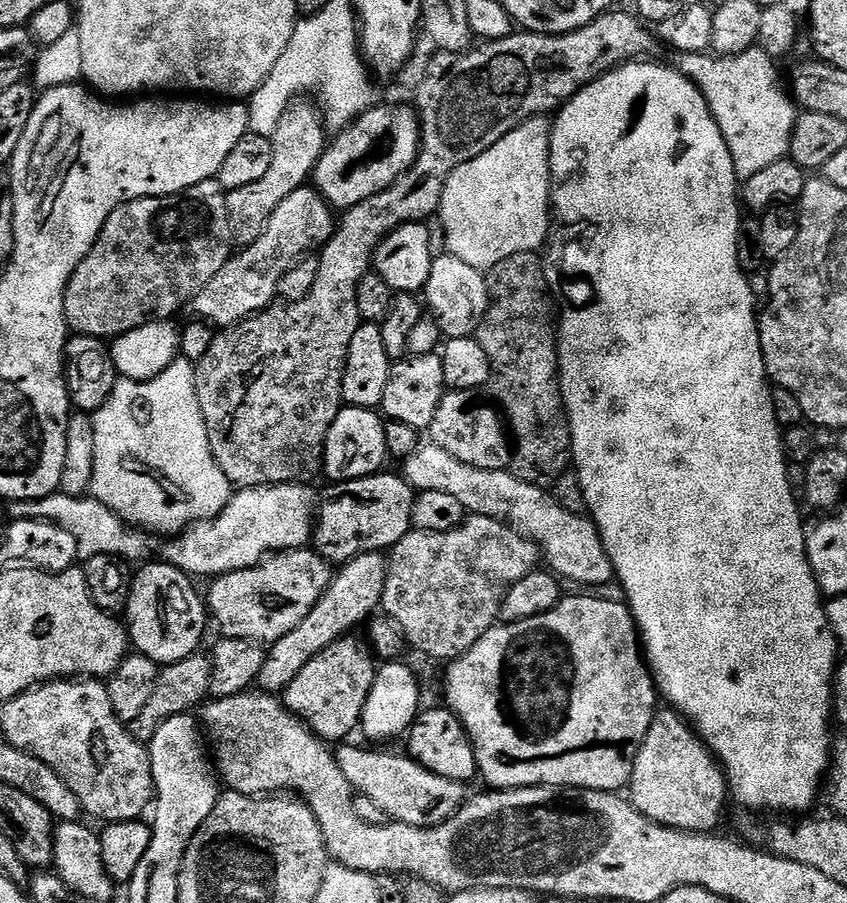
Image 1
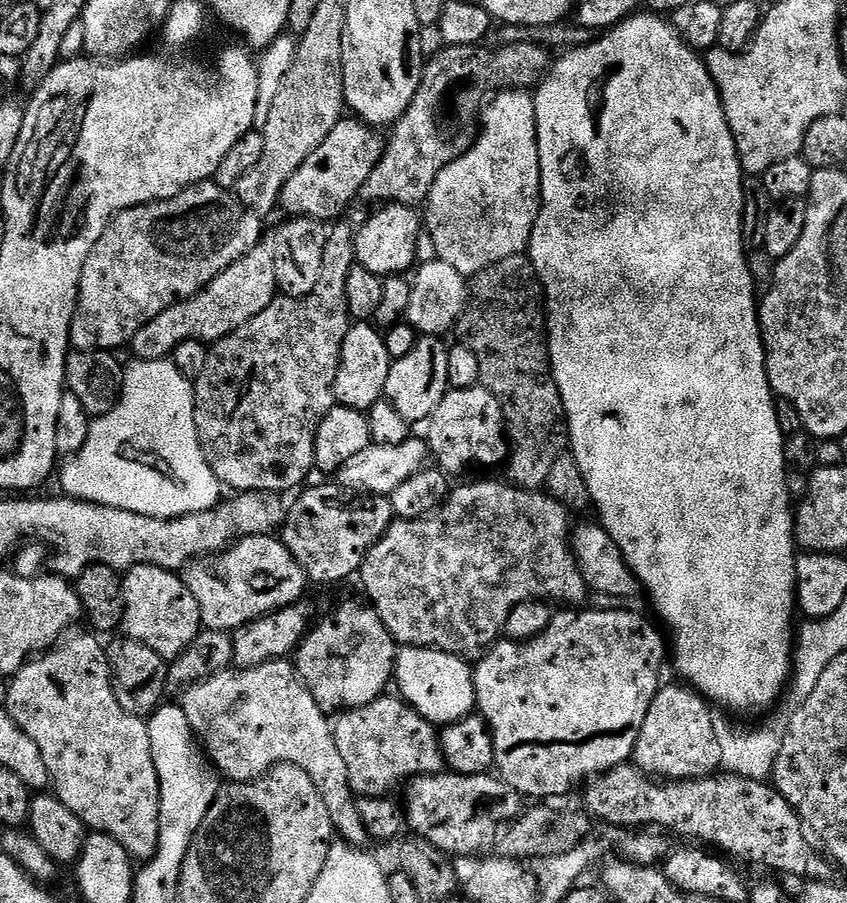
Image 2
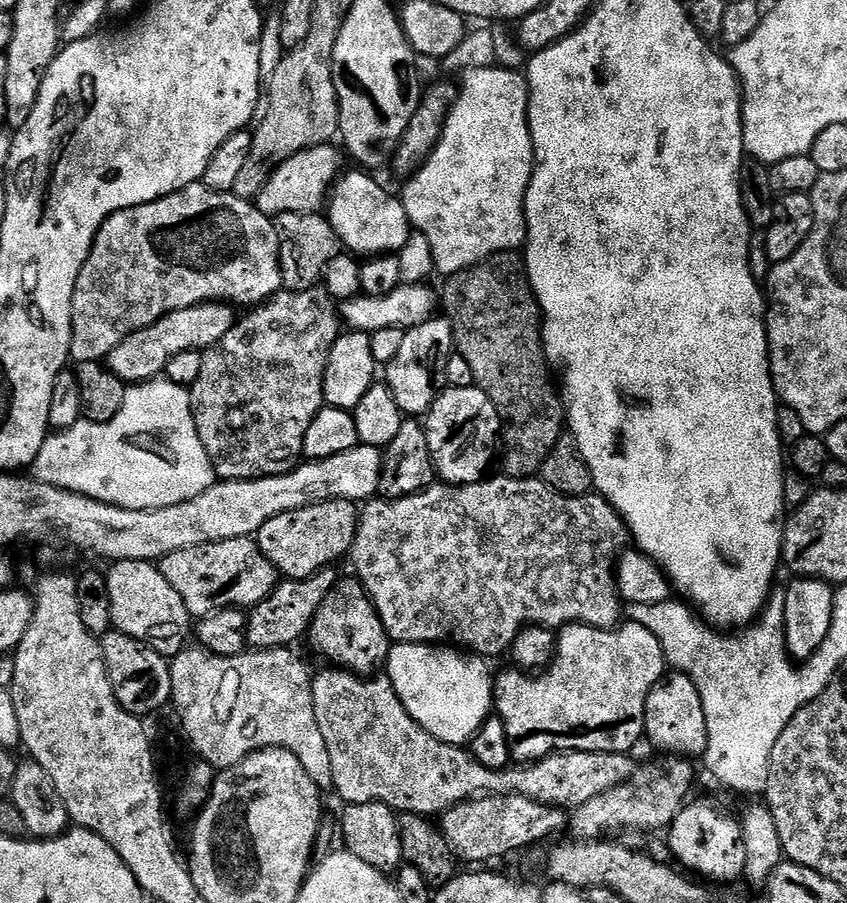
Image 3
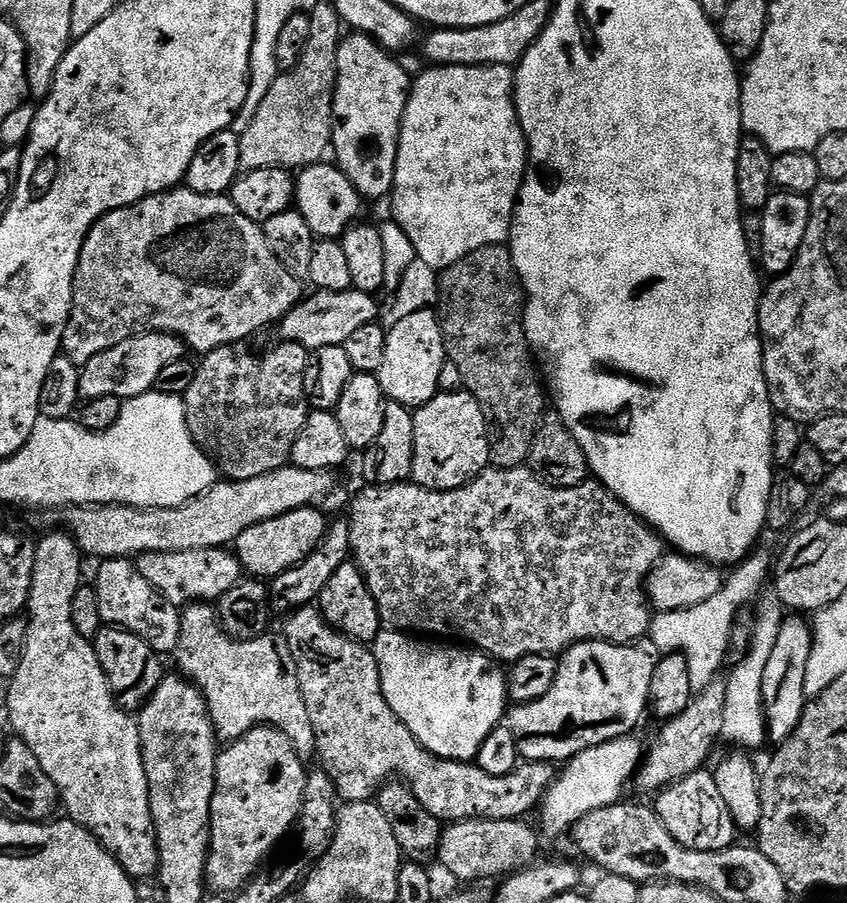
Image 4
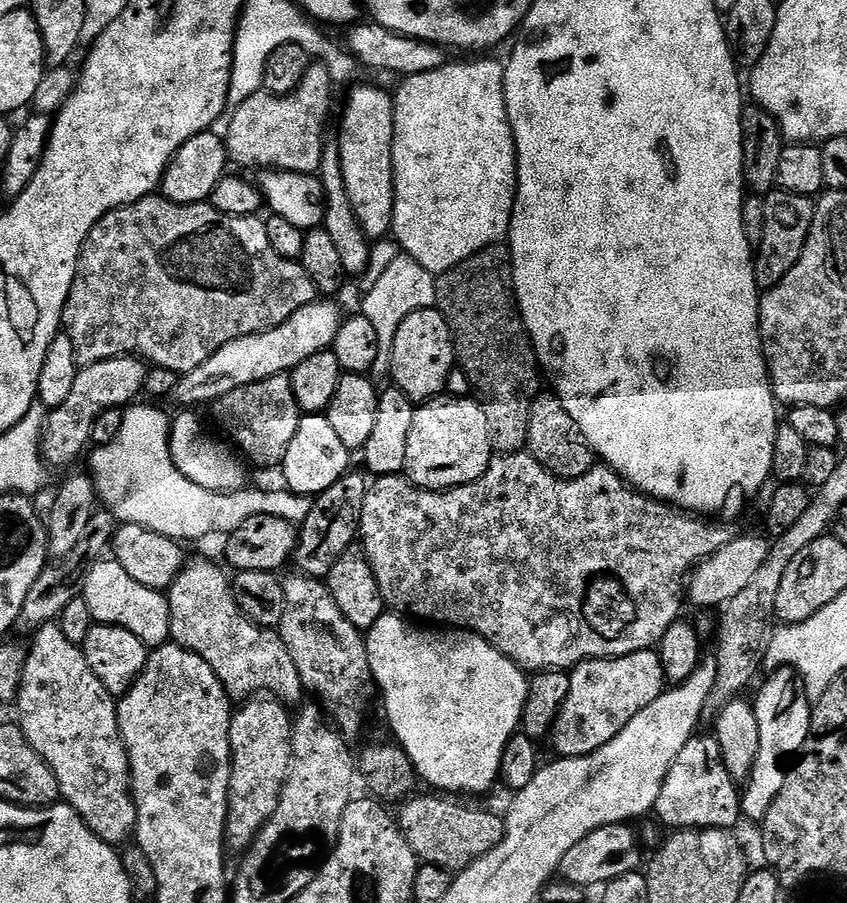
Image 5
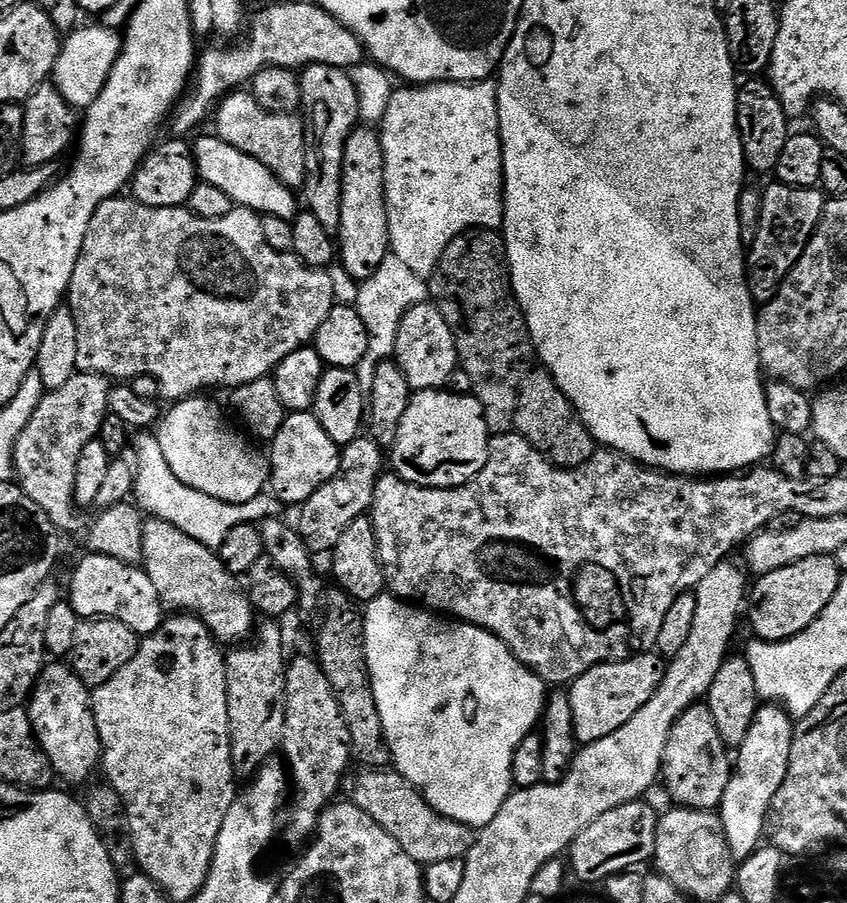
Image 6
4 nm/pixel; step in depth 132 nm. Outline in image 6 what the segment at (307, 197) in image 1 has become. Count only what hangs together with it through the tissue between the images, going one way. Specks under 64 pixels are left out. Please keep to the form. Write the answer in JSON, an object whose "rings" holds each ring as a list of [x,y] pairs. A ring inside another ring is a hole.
{"rings":[[[77,371],[66,386],[53,392],[45,391],[38,402],[38,410],[26,422],[26,430],[14,446],[12,466],[21,490],[51,518],[56,527],[67,530],[76,520],[78,505],[74,498],[76,463],[86,450],[86,442],[97,439],[104,419],[110,414],[108,399],[113,390],[109,377],[93,372]]]}

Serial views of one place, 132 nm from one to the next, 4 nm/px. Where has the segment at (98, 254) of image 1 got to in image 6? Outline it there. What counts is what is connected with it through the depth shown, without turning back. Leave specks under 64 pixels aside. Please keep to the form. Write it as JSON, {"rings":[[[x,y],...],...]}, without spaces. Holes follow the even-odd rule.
{"rings":[[[131,198],[107,200],[98,206],[98,210],[94,210],[94,218],[90,218],[90,226],[86,230],[86,238],[82,242],[66,297],[74,320],[78,322],[78,369],[109,377],[116,382],[131,382],[139,376],[149,376],[159,382],[160,395],[165,401],[168,399],[168,402],[195,397],[203,393],[200,392],[203,388],[212,388],[215,384],[221,384],[227,390],[235,390],[243,384],[271,377],[276,367],[290,353],[315,341],[318,326],[326,322],[326,314],[330,314],[330,310],[336,307],[336,284],[330,273],[304,264],[292,252],[274,250],[274,246],[270,246],[262,234],[261,217],[248,208],[236,206],[222,218],[202,218],[195,216],[187,207],[151,208]]]}

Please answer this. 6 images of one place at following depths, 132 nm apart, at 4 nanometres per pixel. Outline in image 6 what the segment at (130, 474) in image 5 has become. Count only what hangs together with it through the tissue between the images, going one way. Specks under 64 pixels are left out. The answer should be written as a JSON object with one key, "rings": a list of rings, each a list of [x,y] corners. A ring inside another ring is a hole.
{"rings":[[[140,434],[137,436],[140,437],[137,440],[135,437],[134,452],[136,448],[139,507],[149,517],[170,522],[175,528],[182,530],[182,534],[190,534],[190,538],[202,542],[208,548],[220,549],[226,534],[230,534],[230,530],[234,530],[234,526],[263,522],[281,511],[280,501],[271,494],[261,494],[245,504],[227,504],[218,502],[218,498],[210,498],[198,490],[178,482],[174,470],[170,470],[170,466],[166,466],[166,454],[162,454],[162,446],[157,442],[155,435]]]}

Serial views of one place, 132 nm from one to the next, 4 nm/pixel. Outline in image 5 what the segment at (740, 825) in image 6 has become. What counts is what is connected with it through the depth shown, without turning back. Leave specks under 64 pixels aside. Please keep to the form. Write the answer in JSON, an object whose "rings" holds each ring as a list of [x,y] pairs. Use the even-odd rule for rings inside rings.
{"rings":[[[777,668],[754,696],[758,718],[758,758],[754,758],[754,770],[743,785],[744,796],[739,797],[743,819],[762,822],[778,794],[786,775],[786,765],[803,749],[812,733],[813,701],[808,699],[804,683],[793,668]]]}

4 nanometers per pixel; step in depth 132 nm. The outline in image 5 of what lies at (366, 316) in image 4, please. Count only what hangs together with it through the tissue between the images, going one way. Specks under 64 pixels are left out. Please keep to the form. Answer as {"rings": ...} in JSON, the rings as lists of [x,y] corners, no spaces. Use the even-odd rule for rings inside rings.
{"rings":[[[328,298],[317,299],[316,303],[302,306],[302,310],[286,318],[286,322],[270,330],[226,342],[226,346],[210,354],[210,358],[206,358],[202,366],[194,366],[194,370],[183,373],[177,379],[174,400],[184,404],[180,406],[211,405],[220,399],[226,386],[253,384],[271,376],[283,376],[289,370],[297,368],[303,360],[310,358],[310,354],[331,349],[342,319],[339,306],[332,303],[336,302]]]}

